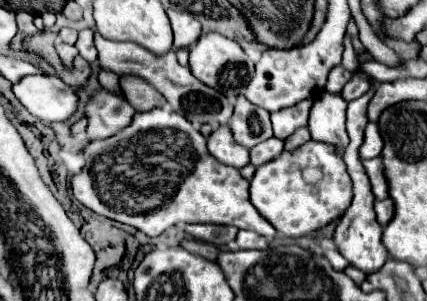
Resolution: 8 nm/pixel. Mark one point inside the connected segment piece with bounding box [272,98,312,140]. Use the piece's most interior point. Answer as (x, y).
(284, 122)

